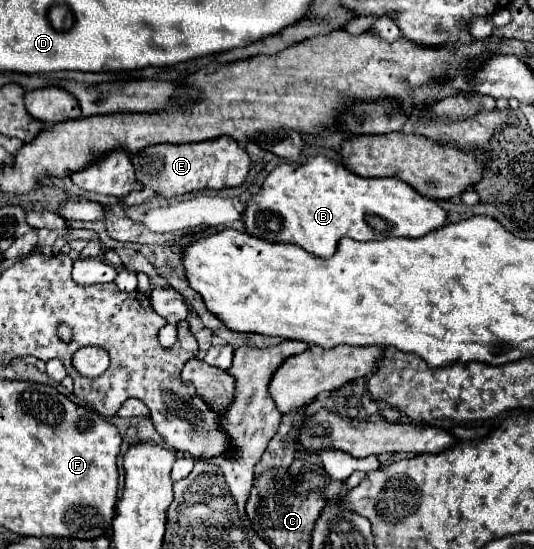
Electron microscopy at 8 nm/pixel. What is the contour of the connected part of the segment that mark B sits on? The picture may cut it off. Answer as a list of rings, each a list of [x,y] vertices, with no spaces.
[[[317,155],[305,165],[283,163],[275,167],[263,189],[247,203],[247,233],[271,243],[291,243],[329,259],[343,237],[355,241],[379,241],[387,237],[419,239],[449,223],[449,213],[437,203],[419,195],[411,185],[395,177],[365,179],[347,171],[341,163]]]

